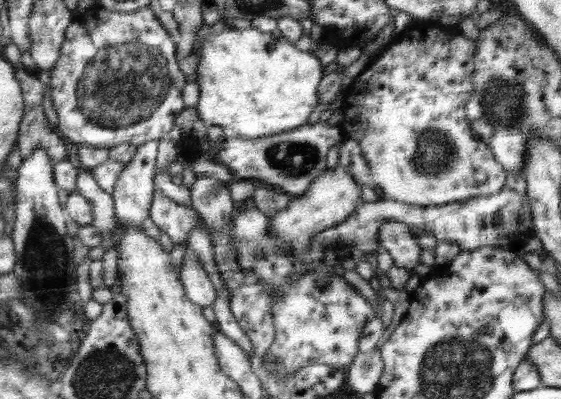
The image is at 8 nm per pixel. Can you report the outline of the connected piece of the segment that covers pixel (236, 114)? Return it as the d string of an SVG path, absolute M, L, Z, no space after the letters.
M226 27L219 35L211 35L201 42L199 63L194 79L199 84L197 115L206 126L218 125L227 138L253 139L275 136L278 133L301 127L307 123L309 113L321 102L319 85L325 67L311 52L301 51L289 40L275 39L271 33L261 30L231 29Z

